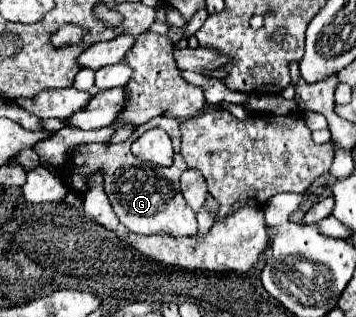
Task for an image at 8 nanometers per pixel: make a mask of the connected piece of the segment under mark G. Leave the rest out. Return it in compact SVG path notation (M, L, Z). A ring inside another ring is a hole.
M158 116L152 118L150 122L138 126L134 130L134 134L120 144L112 144L112 146L104 146L104 144L82 144L78 146L64 172L62 172L62 180L66 180L66 184L70 186L70 190L76 190L80 194L86 192L86 176L102 170L104 172L104 190L110 198L110 204L118 216L118 220L134 234L170 234L170 236L196 236L198 232L198 224L194 218L192 208L186 204L186 200L182 198L180 192L180 176L186 170L186 162L180 154L180 130L178 130L178 120L170 118L170 116ZM150 128L164 128L170 136L170 140L174 142L174 164L168 168L156 166L156 164L148 164L138 160L132 152L130 152L130 144L140 138L146 130Z

